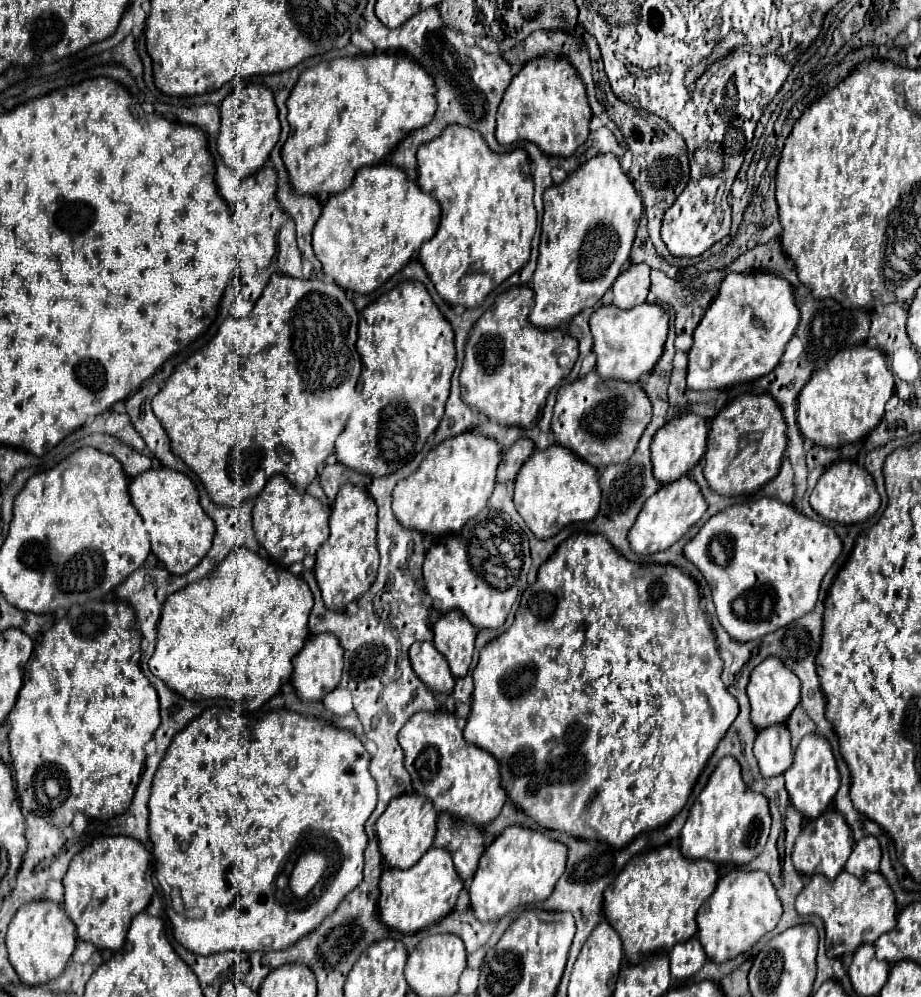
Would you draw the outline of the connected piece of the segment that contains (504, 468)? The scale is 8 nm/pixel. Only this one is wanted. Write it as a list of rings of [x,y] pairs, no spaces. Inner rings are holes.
[[[518,439],[512,447],[508,447],[504,451],[504,457],[502,457],[502,463],[498,467],[498,483],[506,483],[506,481],[514,481],[518,469],[522,467],[522,463],[534,453],[536,445],[532,439]]]

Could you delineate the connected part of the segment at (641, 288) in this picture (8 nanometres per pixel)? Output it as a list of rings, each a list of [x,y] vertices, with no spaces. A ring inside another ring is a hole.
[[[646,263],[630,265],[626,271],[618,275],[612,285],[614,305],[622,309],[630,309],[642,305],[646,301],[650,289],[650,267]]]

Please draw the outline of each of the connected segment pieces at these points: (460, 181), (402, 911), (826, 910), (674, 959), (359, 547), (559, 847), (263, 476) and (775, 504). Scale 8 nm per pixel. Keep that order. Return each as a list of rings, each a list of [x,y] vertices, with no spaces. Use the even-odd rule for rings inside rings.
[[[450,125],[436,139],[420,145],[418,185],[424,193],[432,195],[440,203],[442,217],[436,235],[420,247],[418,259],[424,265],[438,295],[446,303],[478,307],[492,289],[496,289],[504,279],[528,263],[530,241],[536,229],[536,209],[532,203],[534,187],[528,165],[530,161],[524,149],[514,149],[506,155],[498,155],[488,149],[478,131],[462,125]]]
[[[432,847],[410,869],[386,869],[380,879],[380,921],[400,933],[416,933],[438,923],[446,913],[454,911],[456,899],[464,889],[458,877],[452,857],[446,849]]]
[[[842,871],[834,881],[814,875],[802,893],[796,897],[796,911],[800,915],[818,915],[826,925],[826,945],[830,957],[852,955],[862,943],[874,943],[880,935],[888,933],[896,925],[894,893],[880,871],[854,877]]]
[[[690,937],[684,943],[678,943],[670,951],[670,971],[676,981],[684,981],[702,969],[706,963],[706,953],[698,941],[698,937]]]
[[[346,483],[340,487],[330,511],[330,537],[316,553],[314,575],[328,611],[344,611],[376,579],[380,555],[376,549],[376,503],[368,491]]]
[[[520,825],[506,827],[490,847],[486,847],[470,885],[470,907],[480,921],[498,921],[520,905],[546,901],[566,867],[568,849],[564,843],[540,831]]]
[[[274,273],[264,287],[260,299],[254,303],[254,309],[244,319],[226,319],[220,325],[218,335],[202,349],[202,355],[192,355],[188,361],[180,363],[166,385],[158,391],[152,399],[152,409],[160,419],[162,427],[170,437],[170,445],[174,453],[200,477],[206,487],[208,497],[216,505],[238,505],[246,499],[258,497],[264,489],[266,481],[272,475],[282,473],[298,491],[306,491],[310,481],[318,475],[320,467],[324,465],[326,457],[334,451],[334,441],[342,433],[344,423],[358,399],[356,383],[360,377],[360,355],[356,351],[356,337],[358,337],[358,313],[354,303],[346,297],[346,291],[340,289],[332,281],[318,281],[318,279],[294,279],[282,273]]]
[[[774,497],[730,505],[726,511],[710,517],[698,535],[684,547],[684,557],[700,569],[712,589],[720,625],[740,643],[760,639],[810,613],[816,605],[822,577],[830,571],[840,553],[842,541],[832,527],[808,519],[792,505],[776,501]]]

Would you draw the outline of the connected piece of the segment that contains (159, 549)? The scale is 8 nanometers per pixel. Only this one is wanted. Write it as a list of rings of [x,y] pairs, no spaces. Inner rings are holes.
[[[168,467],[148,469],[130,481],[128,491],[132,505],[140,513],[150,535],[152,553],[166,565],[168,571],[176,575],[188,573],[208,553],[214,537],[214,521],[202,511],[198,491],[190,477]]]

